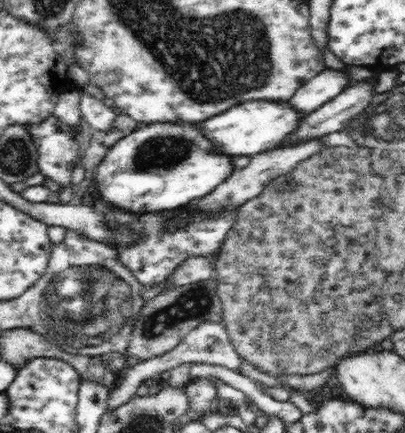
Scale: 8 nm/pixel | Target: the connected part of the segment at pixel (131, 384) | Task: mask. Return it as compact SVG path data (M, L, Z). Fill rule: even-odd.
M203 322L195 326L171 351L140 361L138 365L133 368L127 368L123 371L123 378L114 386L107 399L107 411L123 405L129 401L136 392L137 387L144 383L145 380L152 377L159 377L172 368L180 366L182 363L207 363L210 365L223 365L232 371L236 371L243 362L240 357L236 355L234 347L228 339L228 333L224 329L224 324L219 322Z

